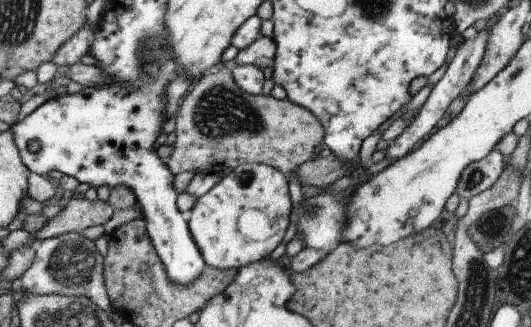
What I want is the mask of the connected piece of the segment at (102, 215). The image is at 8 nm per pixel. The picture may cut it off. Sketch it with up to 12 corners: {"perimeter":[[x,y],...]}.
{"perimeter":[[72,198],[31,234],[33,243],[105,225],[107,201]]}

